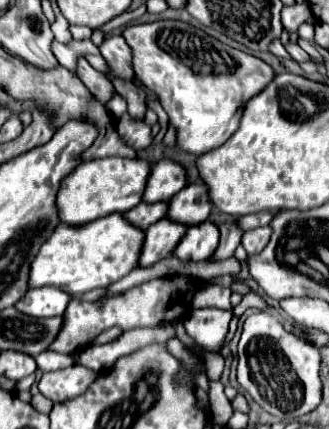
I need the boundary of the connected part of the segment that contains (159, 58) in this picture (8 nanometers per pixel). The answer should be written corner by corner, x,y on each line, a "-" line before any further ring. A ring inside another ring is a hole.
185,22
129,24
121,30
121,36
135,50
135,78
159,96
169,124
177,130
179,146
197,156
221,146
237,130
243,102
273,80
273,68
263,60
221,44

